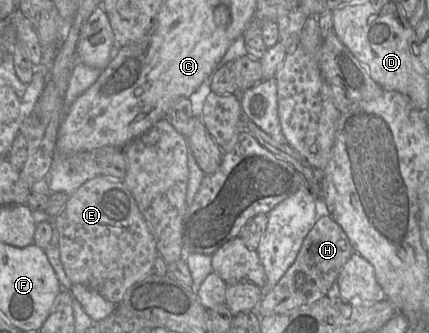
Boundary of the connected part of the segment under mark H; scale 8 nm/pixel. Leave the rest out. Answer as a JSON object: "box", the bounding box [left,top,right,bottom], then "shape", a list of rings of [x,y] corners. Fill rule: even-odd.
{"box":[255,214,354,317],"shape":[[[320,214],[304,238],[294,263],[274,288],[262,296],[255,311],[260,317],[287,314],[332,294],[341,269],[354,252],[340,225],[329,214]]]}

